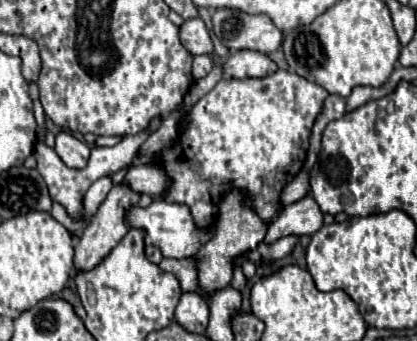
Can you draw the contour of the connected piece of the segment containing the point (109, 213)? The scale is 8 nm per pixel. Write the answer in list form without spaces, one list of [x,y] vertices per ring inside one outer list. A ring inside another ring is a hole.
[[[117,184],[111,188],[111,192],[107,194],[105,202],[99,206],[97,214],[91,218],[91,222],[87,224],[87,228],[83,230],[83,234],[79,236],[77,240],[77,246],[75,246],[75,258],[73,258],[73,268],[75,272],[89,272],[93,270],[95,266],[99,266],[103,262],[103,258],[123,240],[123,236],[129,232],[125,220],[123,220],[123,214],[129,206],[137,204],[139,196],[135,192],[131,192],[129,188]]]

